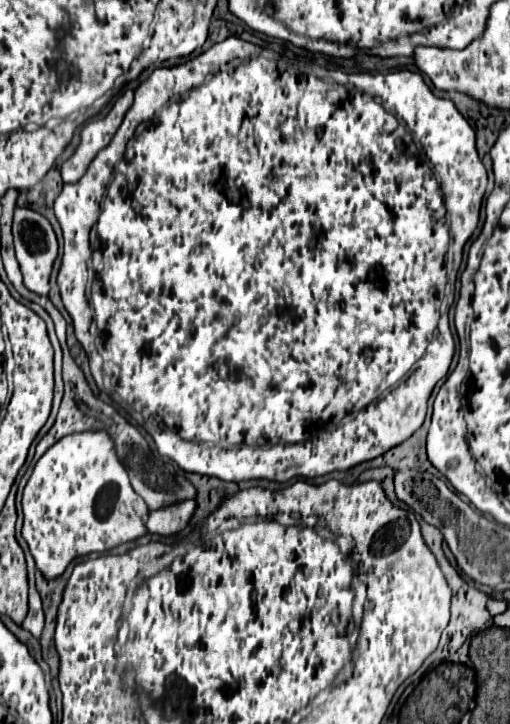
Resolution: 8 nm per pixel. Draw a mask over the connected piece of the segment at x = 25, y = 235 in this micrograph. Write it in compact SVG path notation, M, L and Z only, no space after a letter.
M16 208L12 234L14 234L16 258L20 262L20 270L22 270L26 288L30 288L32 292L36 292L40 296L48 296L52 266L58 258L58 238L54 234L54 228L50 226L50 222L42 214L38 214L30 208Z

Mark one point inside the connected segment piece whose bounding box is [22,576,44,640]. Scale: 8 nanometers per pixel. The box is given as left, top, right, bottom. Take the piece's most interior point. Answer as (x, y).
(34, 623)

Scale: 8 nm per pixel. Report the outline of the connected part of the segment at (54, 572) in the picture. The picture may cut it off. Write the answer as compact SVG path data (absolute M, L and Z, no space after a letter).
M106 430L74 432L60 438L52 448L48 448L46 454L38 460L24 488L22 508L24 508L22 536L30 546L30 552L36 560L36 568L44 574L46 580L62 576L70 566L70 562L78 556L86 556L92 552L106 552L148 534L146 520L150 510L146 502L132 490L128 472L124 470L124 464L116 456L114 440L108 436Z

